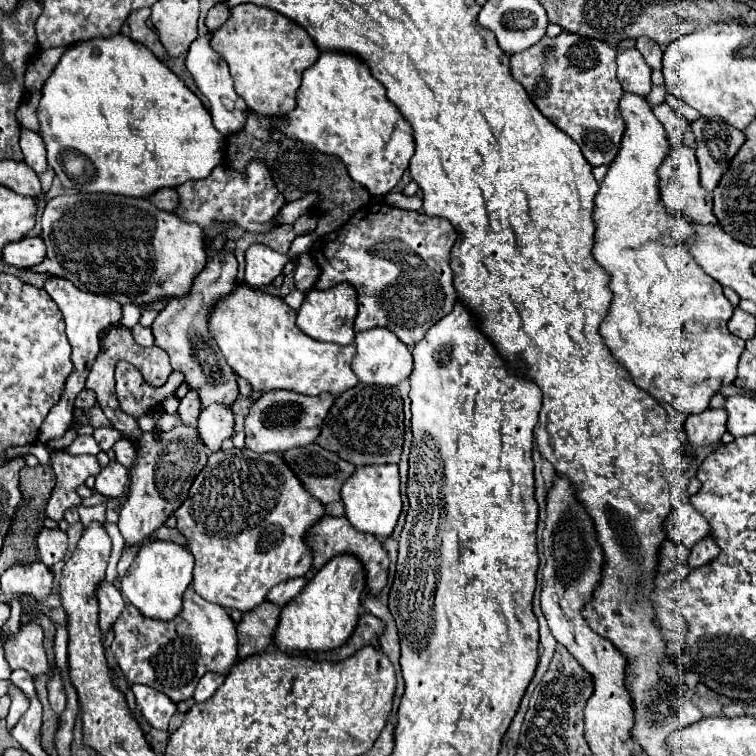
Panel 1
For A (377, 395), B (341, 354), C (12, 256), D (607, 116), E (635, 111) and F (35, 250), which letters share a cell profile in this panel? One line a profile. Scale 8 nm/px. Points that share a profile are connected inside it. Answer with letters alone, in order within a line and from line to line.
A
B
C F
D
E

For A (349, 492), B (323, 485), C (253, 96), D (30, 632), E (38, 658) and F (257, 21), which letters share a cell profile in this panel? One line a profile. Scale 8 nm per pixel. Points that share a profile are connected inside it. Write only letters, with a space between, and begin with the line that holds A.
A
B
C F
D E

